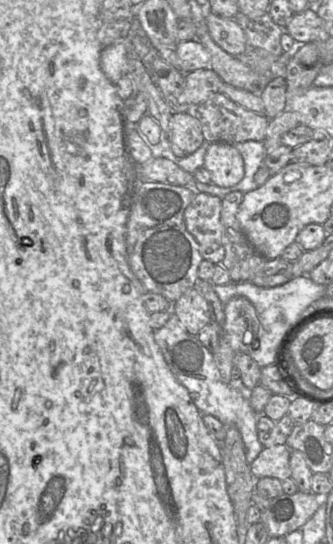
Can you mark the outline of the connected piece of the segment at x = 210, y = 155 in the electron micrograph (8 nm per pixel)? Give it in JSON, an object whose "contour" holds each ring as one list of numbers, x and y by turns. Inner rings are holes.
{"contour":[[216,142,207,148,203,167,219,187,238,184,245,175,244,160,233,143]]}

